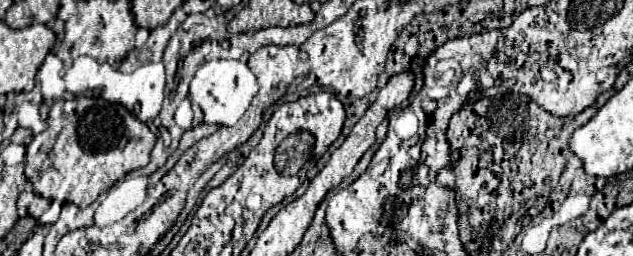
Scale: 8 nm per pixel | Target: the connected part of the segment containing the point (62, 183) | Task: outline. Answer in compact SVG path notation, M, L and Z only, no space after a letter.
M77 96L73 100L55 100L47 114L47 128L33 136L27 146L25 156L25 176L33 182L37 194L49 200L73 202L79 208L89 206L97 200L97 196L109 190L117 180L125 178L129 172L147 166L149 154L157 142L157 136L149 130L145 122L139 122L125 106L105 102L101 98Z

